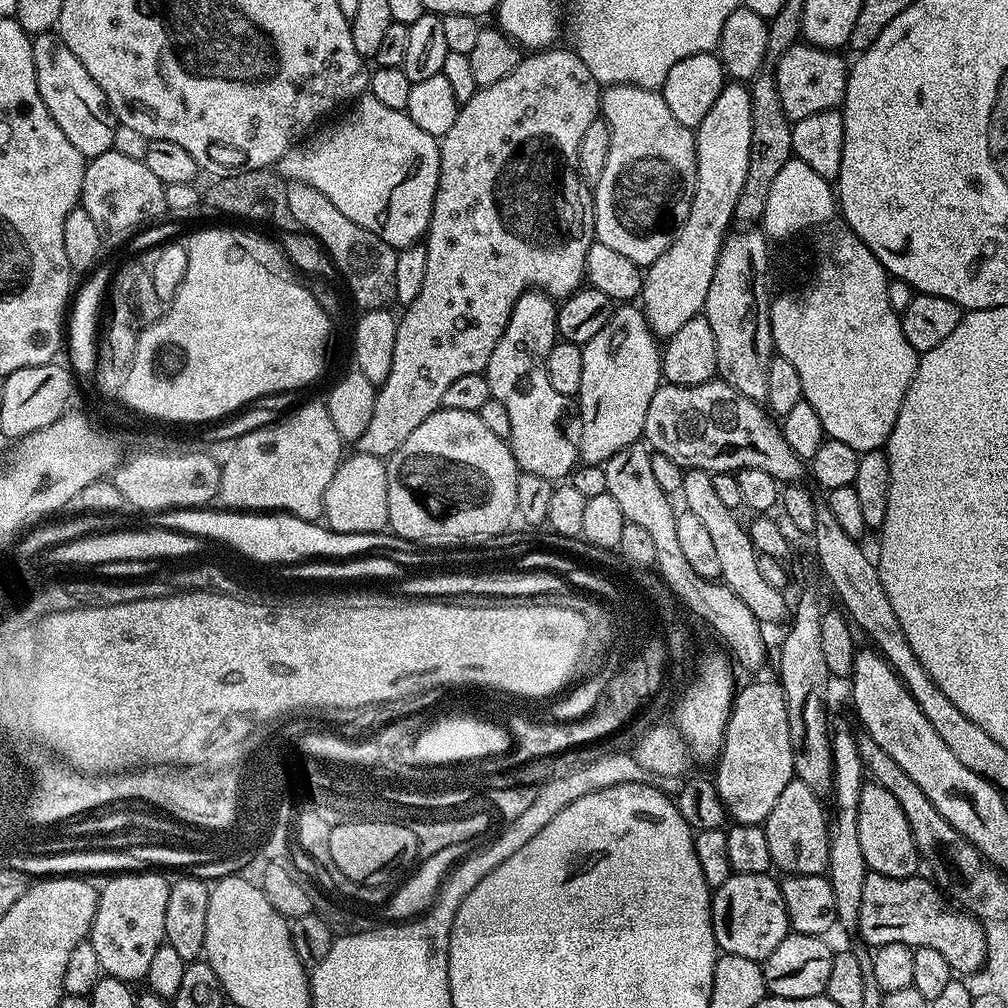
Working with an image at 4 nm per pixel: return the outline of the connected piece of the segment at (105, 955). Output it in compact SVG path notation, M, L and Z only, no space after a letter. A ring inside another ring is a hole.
M156 870L116 874L105 879L104 888L99 889L96 898L96 913L92 919L90 939L94 950L98 953L100 971L105 976L113 976L125 982L132 980L143 981L150 970L150 961L153 960L158 946L165 943L166 930L166 898L168 897L167 879L163 880Z

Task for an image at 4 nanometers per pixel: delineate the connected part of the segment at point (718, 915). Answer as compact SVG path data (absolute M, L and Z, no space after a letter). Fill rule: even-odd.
M737 872L721 887L712 892L712 929L717 949L721 953L739 954L742 958L750 958L763 962L770 954L774 954L774 946L782 942L790 931L788 915L784 899L780 893L780 885L768 874L742 874Z

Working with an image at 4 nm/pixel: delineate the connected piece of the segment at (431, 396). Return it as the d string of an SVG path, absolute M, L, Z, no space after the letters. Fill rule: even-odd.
M568 46L560 47L533 51L525 55L520 64L514 66L510 74L506 74L506 78L501 78L499 82L485 88L477 87L474 98L460 105L458 118L454 118L454 126L450 126L450 130L446 130L446 134L439 137L440 173L426 233L426 278L422 278L422 290L418 290L418 298L414 298L414 302L403 309L404 317L399 317L394 338L394 362L390 364L390 374L386 374L384 383L377 387L374 414L370 414L369 425L362 433L362 438L354 441L355 447L361 452L381 458L393 456L398 446L402 446L402 442L406 442L406 438L410 438L410 434L414 434L414 430L418 430L418 426L422 426L422 422L430 418L430 414L438 411L442 394L446 394L447 388L457 378L484 372L490 362L490 354L494 354L494 346L498 346L498 338L502 338L506 330L506 322L514 310L514 302L518 302L523 292L539 290L553 298L567 298L579 291L585 283L586 254L596 240L596 197L589 181L580 174L578 146L582 146L582 134L586 134L590 122L594 122L600 116L602 86L594 78L594 74L586 70L576 51Z

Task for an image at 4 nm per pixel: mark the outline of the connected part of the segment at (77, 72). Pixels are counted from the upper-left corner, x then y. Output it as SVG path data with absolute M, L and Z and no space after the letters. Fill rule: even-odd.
M55 31L39 33L32 41L32 53L38 94L42 94L42 102L46 102L50 118L54 118L54 122L58 122L58 127L62 129L62 134L70 138L74 150L78 150L86 158L113 151L112 143L118 121L98 82L94 82L90 74L86 74L86 66L82 66L82 62L74 58L74 53L58 39Z

